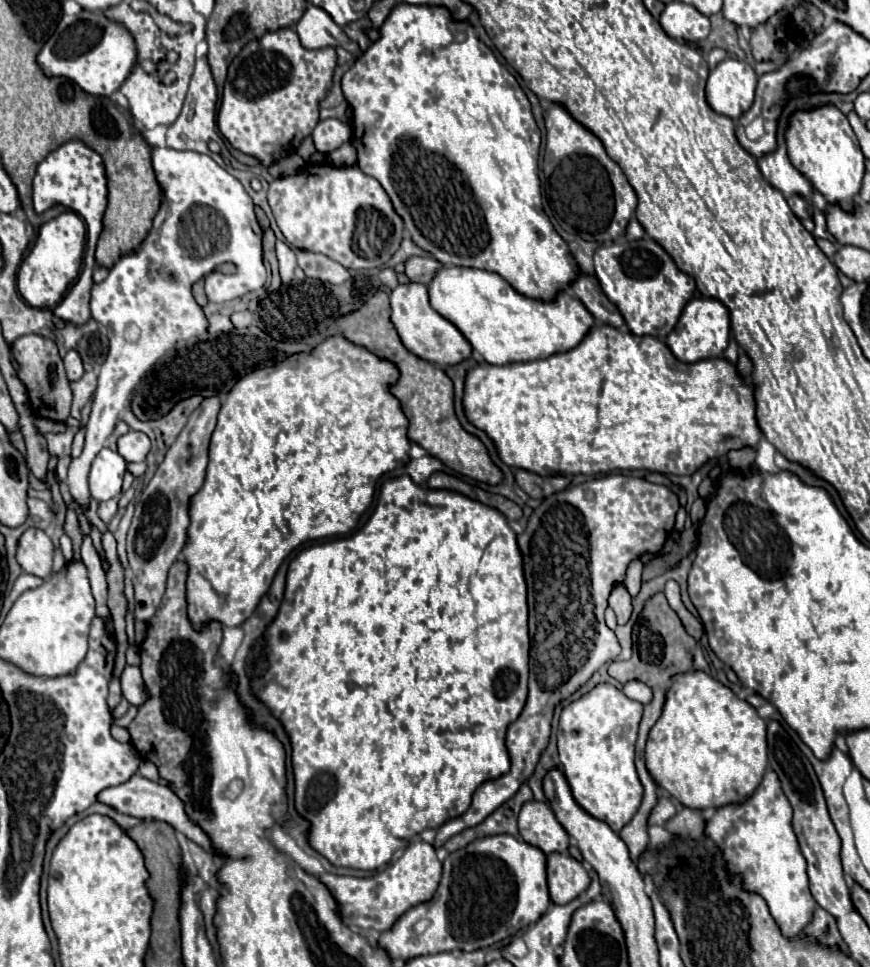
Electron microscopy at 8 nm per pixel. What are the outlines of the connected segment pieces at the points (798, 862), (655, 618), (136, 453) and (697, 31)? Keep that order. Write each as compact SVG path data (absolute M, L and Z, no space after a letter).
M767 769L763 781L757 785L751 797L747 797L743 803L717 807L707 823L707 835L723 849L729 873L741 875L747 891L763 895L771 915L787 937L799 935L811 921L811 911L815 909L805 873L805 857L793 833L791 815L793 811L785 793L781 791L777 773Z
M659 591L645 601L645 607L633 627L633 657L625 663L611 663L609 675L621 683L627 683L631 679L641 679L649 687L669 685L675 673L685 673L693 669L693 649L695 649L695 639L683 629L681 619L669 607L665 595Z
M129 431L117 439L117 449L125 461L145 461L151 449L151 441L145 433Z
M681 1L667 3L659 21L665 33L679 41L697 43L709 35L709 19L693 5L685 5Z

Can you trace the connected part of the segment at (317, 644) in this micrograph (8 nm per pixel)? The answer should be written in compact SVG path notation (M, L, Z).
M409 475L397 477L397 479L389 479L381 485L379 491L379 499L377 499L377 507L371 515L371 519L365 523L365 527L349 537L339 537L339 539L331 539L325 543L317 543L313 547L303 549L301 553L297 553L297 557L289 563L289 571L287 571L287 583L285 583L285 593L283 593L283 603L275 615L275 619L267 625L265 631L265 653L267 653L267 683L265 687L257 693L257 697L261 699L261 703L271 709L271 713L281 721L283 729L289 735L291 741L291 767L293 767L293 777L295 777L295 811L309 821L309 845L321 853L325 859L331 861L331 865L335 867L353 867L353 869L361 869L361 871L375 871L381 865L389 863L393 853L399 849L407 847L407 841L413 835L419 835L425 829L437 829L441 827L445 821L459 817L467 811L467 807L471 805L471 795L473 791L487 779L497 779L501 775L505 775L509 771L509 753L505 747L505 733L507 727L519 717L525 699L527 699L527 675L529 675L529 633L527 633L527 589L525 589L525 579L523 579L523 561L521 561L521 553L517 547L517 539L515 539L515 531L507 525L507 519L493 507L487 507L479 501L473 501L461 493L455 491L445 491L445 489L425 489L417 483L413 483L413 479Z

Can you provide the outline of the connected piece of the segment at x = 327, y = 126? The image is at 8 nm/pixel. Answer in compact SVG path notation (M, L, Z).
M325 119L319 121L317 127L313 129L313 141L319 153L331 153L337 147L341 147L343 143L347 143L351 139L351 129L347 127L347 123L339 121L339 119Z

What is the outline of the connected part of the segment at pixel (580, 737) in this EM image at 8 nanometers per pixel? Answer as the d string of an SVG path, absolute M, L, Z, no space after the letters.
M597 683L589 693L563 707L559 717L559 733L557 733L559 761L571 785L573 797L587 813L605 821L615 833L619 833L621 827L631 821L643 797L643 785L635 771L635 741L641 715L643 715L641 703L625 697L623 691L619 691L609 683Z

